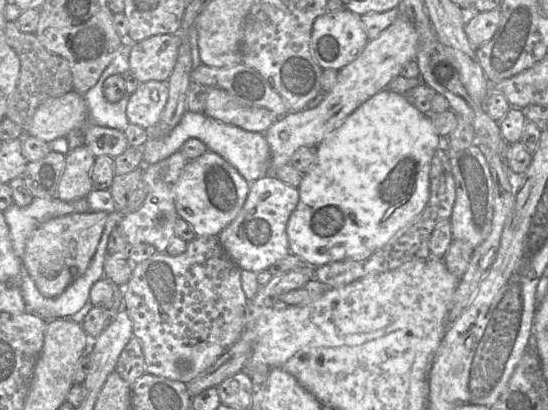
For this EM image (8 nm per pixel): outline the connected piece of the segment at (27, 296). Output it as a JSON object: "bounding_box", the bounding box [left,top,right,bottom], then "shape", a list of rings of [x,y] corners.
{"bounding_box":[20,211,129,320],"shape":[[[113,211],[108,213],[108,218],[106,224],[103,228],[99,243],[97,245],[96,251],[91,259],[89,266],[86,271],[74,280],[62,294],[54,298],[44,297],[37,289],[34,281],[26,271],[26,269],[21,266],[21,285],[20,291],[26,305],[26,312],[35,313],[44,320],[52,320],[57,318],[78,318],[84,312],[84,310],[89,306],[89,293],[93,284],[104,276],[104,260],[106,257],[106,249],[108,244],[109,236],[114,227],[116,227],[119,221],[129,213],[120,213]]]}

